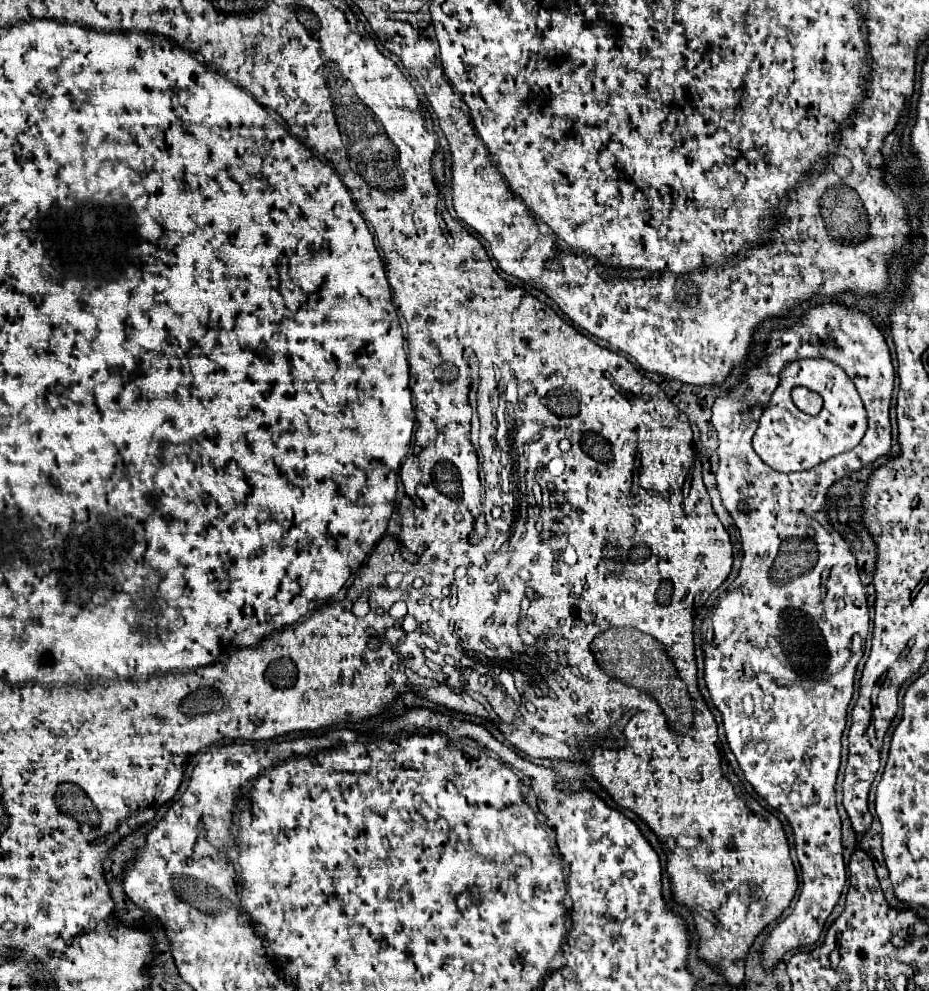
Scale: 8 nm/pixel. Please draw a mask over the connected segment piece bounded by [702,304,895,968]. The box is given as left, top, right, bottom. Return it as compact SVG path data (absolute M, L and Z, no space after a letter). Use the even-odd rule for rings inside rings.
M824 304L812 308L800 324L788 330L772 332L768 338L766 360L756 368L750 368L744 380L730 390L730 396L718 398L712 406L712 424L718 432L718 456L720 456L716 486L720 490L726 510L732 514L734 524L740 530L744 556L736 580L728 590L724 590L718 596L716 606L710 607L709 617L706 617L712 622L714 636L712 644L704 642L702 644L706 656L704 680L714 706L722 714L728 746L734 752L744 772L744 778L754 786L754 790L762 798L766 798L766 802L772 808L786 814L790 826L794 828L794 848L802 868L800 898L792 914L770 932L762 948L762 966L766 968L772 968L778 960L782 960L782 956L788 950L804 944L814 944L820 938L824 922L830 916L832 908L836 906L848 877L847 866L842 858L840 816L836 810L834 784L840 768L840 748L842 748L840 738L846 726L846 708L854 694L854 674L860 662L850 660L850 636L868 636L870 616L864 598L864 586L860 582L860 574L856 568L856 558L850 552L844 538L830 524L824 506L830 486L836 480L846 478L862 470L864 466L876 462L880 456L890 454L892 430L888 410L890 400L893 398L894 379L895 369L890 362L888 346L884 342L882 332L872 324L872 320L858 310L844 310L838 304ZM804 358L826 358L838 364L850 376L864 402L864 408L868 410L868 430L862 442L850 452L842 452L832 460L826 460L810 470L785 474L772 470L758 458L758 454L752 450L752 436L756 432L764 408L780 384L782 368L790 364L790 360L804 360ZM806 488L811 488L811 494L804 494ZM776 560L778 560L778 580L772 576ZM778 652L786 656L786 660L798 660L798 676L792 676L786 660L778 660Z

